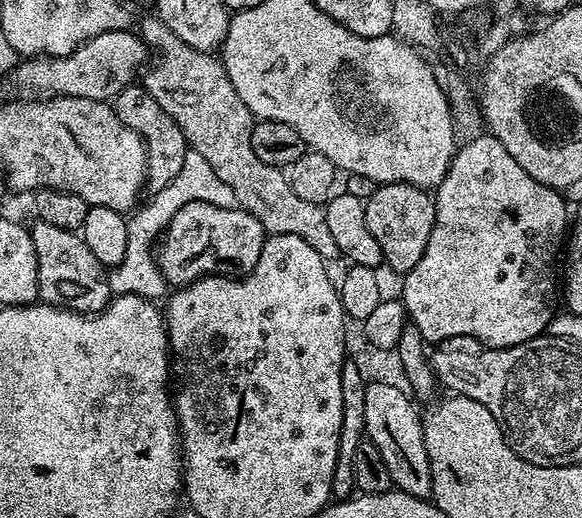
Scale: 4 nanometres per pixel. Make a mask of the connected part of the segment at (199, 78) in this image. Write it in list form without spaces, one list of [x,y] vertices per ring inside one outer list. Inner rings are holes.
[[[156,17],[145,19],[139,28],[139,34],[145,40],[146,47],[154,52],[161,51],[144,68],[143,86],[173,120],[183,129],[186,144],[199,153],[199,157],[207,157],[211,169],[215,169],[223,182],[235,193],[238,204],[244,211],[250,211],[265,226],[269,235],[294,235],[303,237],[315,253],[319,253],[326,261],[338,258],[337,246],[329,226],[322,204],[303,201],[303,197],[291,189],[289,176],[280,167],[272,167],[259,157],[255,157],[255,149],[251,149],[251,133],[253,132],[253,114],[243,105],[239,93],[235,93],[235,85],[225,72],[225,64],[216,54],[191,49],[163,21]]]

